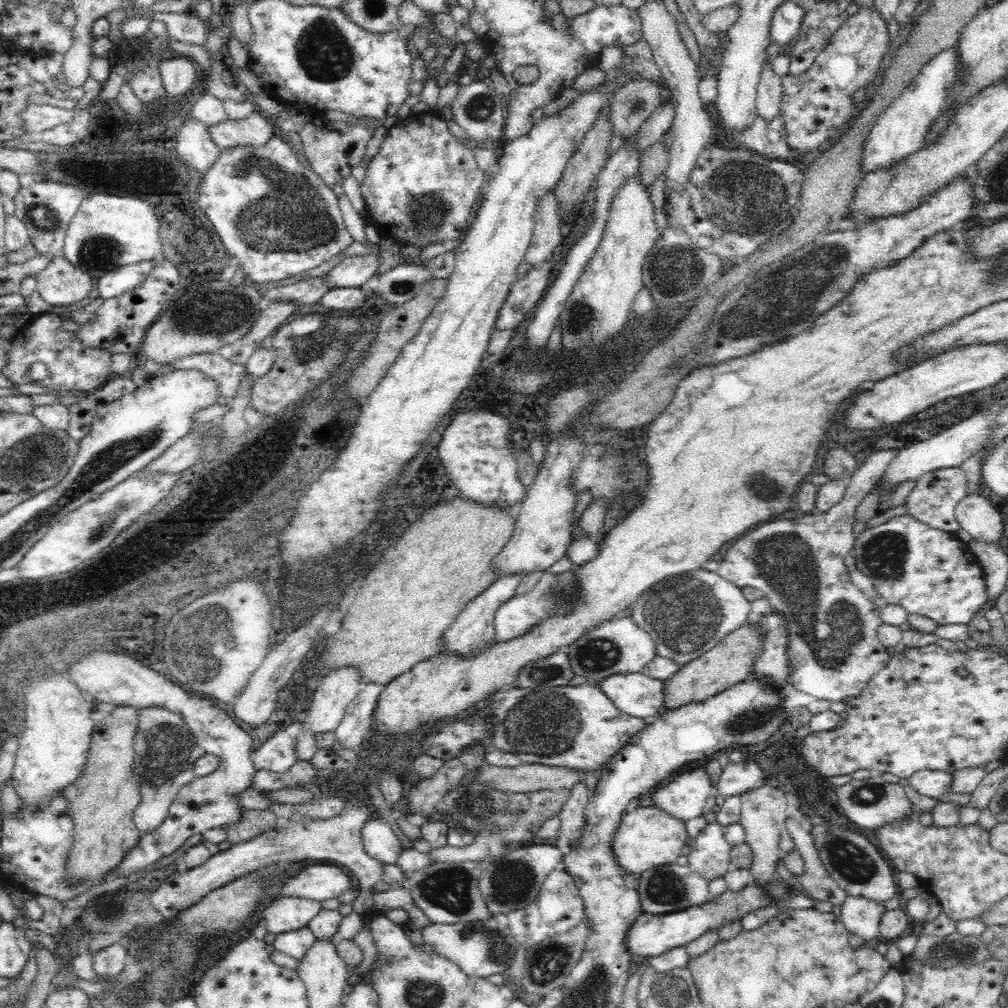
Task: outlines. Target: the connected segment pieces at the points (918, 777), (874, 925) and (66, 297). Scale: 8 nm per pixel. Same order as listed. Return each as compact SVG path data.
M920 769L908 778L910 786L918 794L939 800L941 796L952 793L952 773L936 769Z
M847 896L841 904L840 917L849 934L860 936L869 944L879 934L880 916L884 911L884 903Z
M54 255L53 260L37 275L37 291L42 303L52 307L68 307L80 302L88 298L92 289L92 278L63 255Z

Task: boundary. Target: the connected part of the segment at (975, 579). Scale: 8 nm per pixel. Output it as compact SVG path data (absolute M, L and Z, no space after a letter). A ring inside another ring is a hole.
M910 515L894 516L878 526L866 527L855 537L850 555L855 558L856 567L872 579L878 594L887 604L898 604L909 614L930 617L940 625L968 624L976 610L989 600L982 565L970 552L968 545L955 533L932 528Z

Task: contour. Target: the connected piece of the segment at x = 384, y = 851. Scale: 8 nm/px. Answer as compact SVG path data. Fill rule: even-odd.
M371 817L361 834L366 852L383 864L394 864L404 847L391 826Z

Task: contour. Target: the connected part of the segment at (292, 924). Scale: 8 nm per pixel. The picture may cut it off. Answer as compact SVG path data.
M279 897L264 910L267 931L276 936L306 927L321 910L316 900Z

